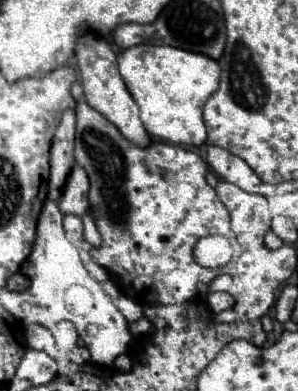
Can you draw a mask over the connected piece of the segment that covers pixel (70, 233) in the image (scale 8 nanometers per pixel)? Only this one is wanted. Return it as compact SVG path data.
M65 215L63 217L63 227L65 227L65 233L67 233L67 239L75 245L81 245L83 241L83 221L79 215Z

